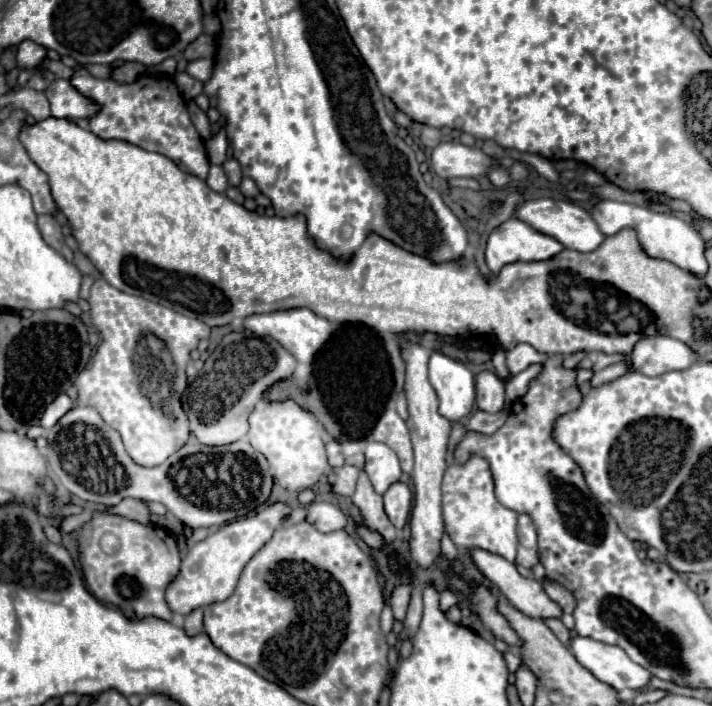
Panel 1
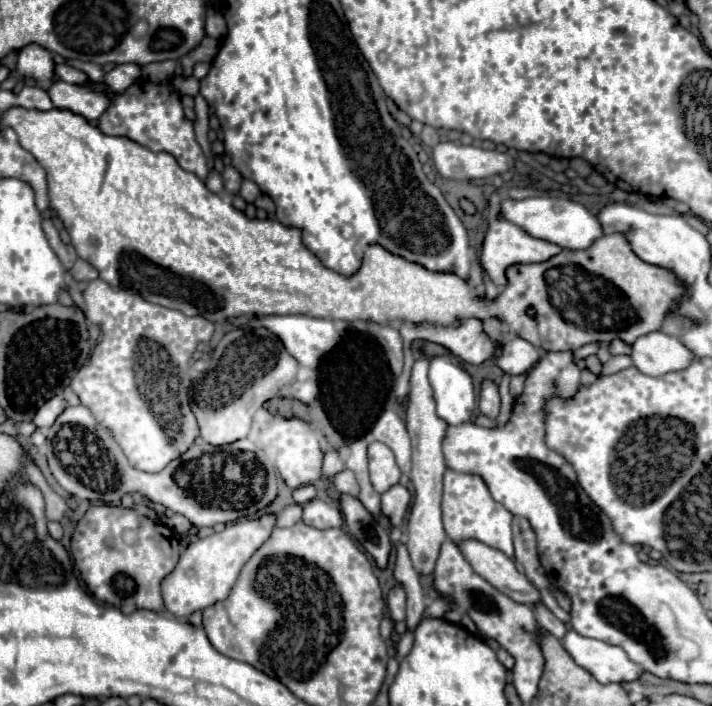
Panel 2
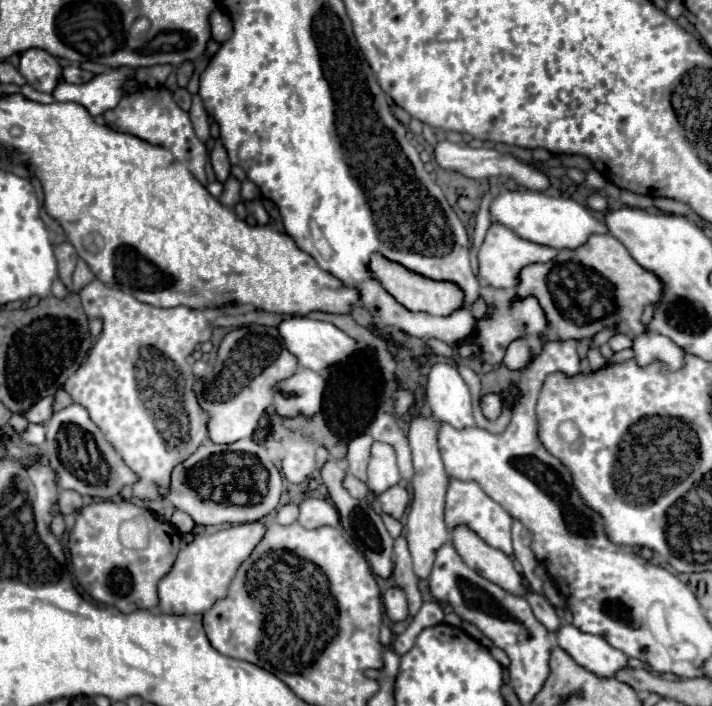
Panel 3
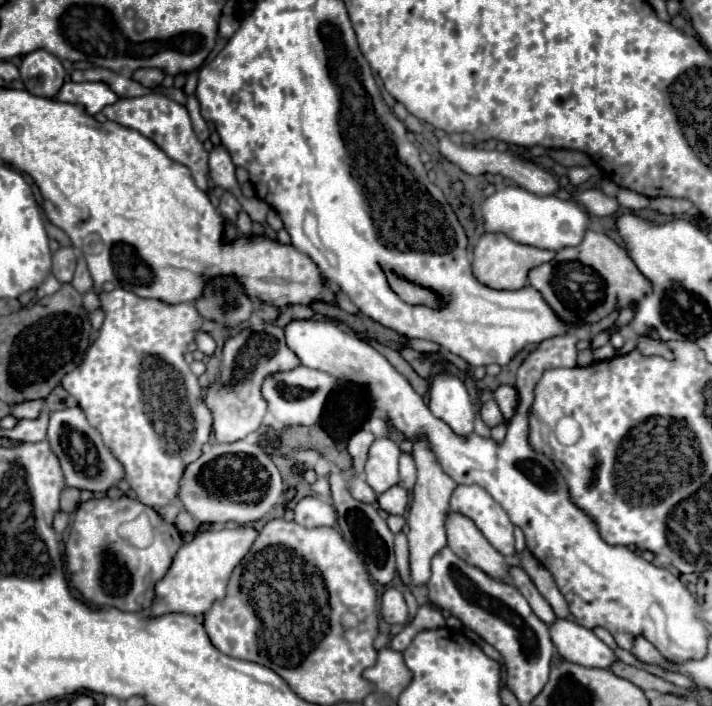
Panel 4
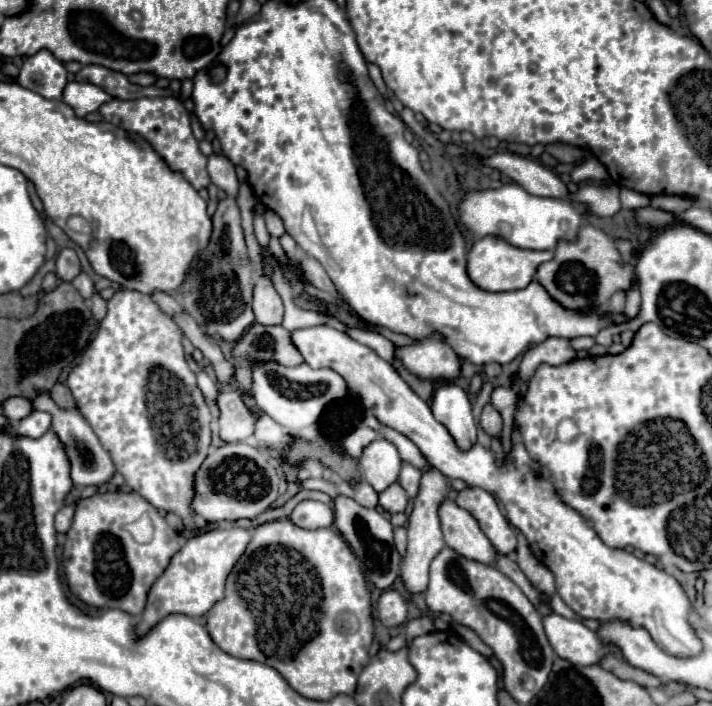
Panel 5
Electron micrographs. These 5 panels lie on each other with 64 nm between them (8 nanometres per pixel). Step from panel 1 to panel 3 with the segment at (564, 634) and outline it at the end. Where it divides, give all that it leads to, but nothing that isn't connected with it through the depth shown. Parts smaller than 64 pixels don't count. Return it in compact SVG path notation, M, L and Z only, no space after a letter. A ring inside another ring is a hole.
M528 592L528 596L526 596L526 602L530 604L530 608L532 608L532 612L534 612L534 616L538 618L538 622L542 622L544 626L546 626L546 630L548 632L558 632L560 630L560 626L562 626L562 620L556 616L556 612L554 612L554 608L552 608L552 604L546 600L546 598L542 598L542 596L538 596L536 592Z

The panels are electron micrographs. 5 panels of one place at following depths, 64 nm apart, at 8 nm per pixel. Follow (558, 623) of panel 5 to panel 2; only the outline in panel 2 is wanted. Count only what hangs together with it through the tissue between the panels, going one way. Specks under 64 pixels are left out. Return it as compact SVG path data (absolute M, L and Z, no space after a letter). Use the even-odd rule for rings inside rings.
M570 630L562 644L574 662L586 668L602 684L636 682L644 674L644 670L634 664L622 648L606 644L602 640L586 638Z

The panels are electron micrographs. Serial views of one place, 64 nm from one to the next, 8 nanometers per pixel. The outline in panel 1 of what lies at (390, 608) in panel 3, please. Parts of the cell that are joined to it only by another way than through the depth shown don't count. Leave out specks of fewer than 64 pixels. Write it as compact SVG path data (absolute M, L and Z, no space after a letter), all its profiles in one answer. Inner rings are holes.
M400 584L398 588L392 590L390 606L394 610L394 618L396 620L404 620L408 604L410 604L410 598L412 598L412 586L410 584Z

